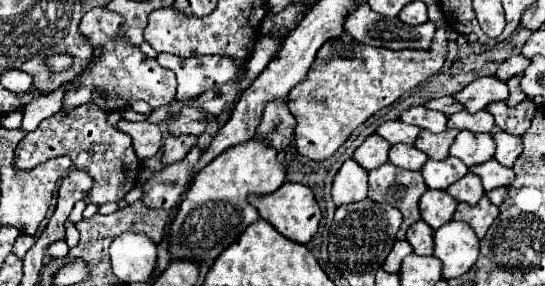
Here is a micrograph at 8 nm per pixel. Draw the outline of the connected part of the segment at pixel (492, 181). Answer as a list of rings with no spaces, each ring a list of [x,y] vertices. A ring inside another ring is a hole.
[[[490,158],[480,166],[472,166],[470,170],[482,178],[482,186],[486,192],[500,186],[510,186],[510,182],[514,180],[514,170],[502,166],[500,162],[496,162],[496,158]]]

